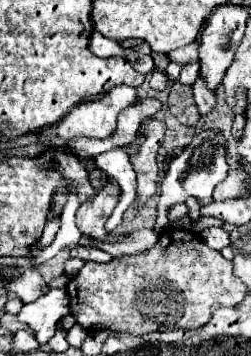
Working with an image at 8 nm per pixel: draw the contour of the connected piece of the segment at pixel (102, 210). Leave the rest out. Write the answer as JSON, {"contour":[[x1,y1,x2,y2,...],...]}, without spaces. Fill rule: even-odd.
{"contour":[[110,180,96,192,88,202,84,202,76,212,76,226,84,236,106,240,106,222,112,216,116,204,120,202,120,186]]}

